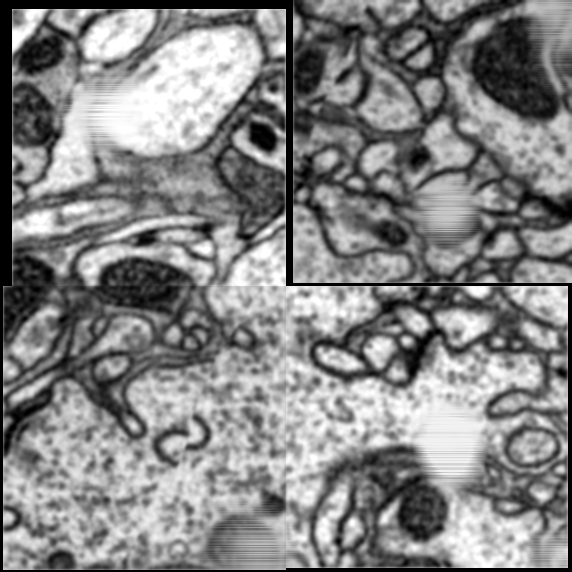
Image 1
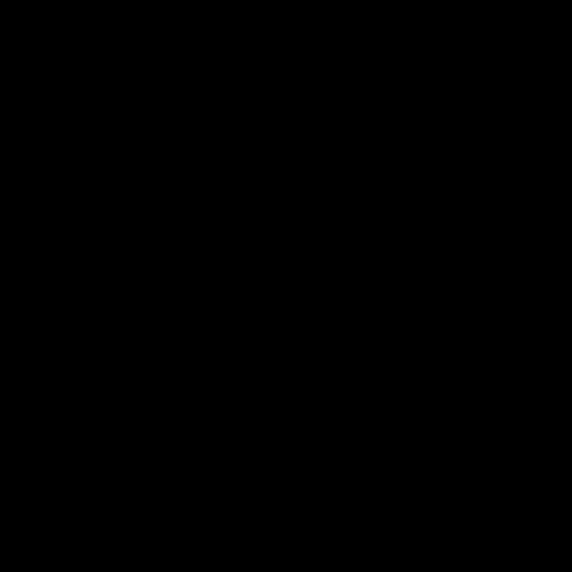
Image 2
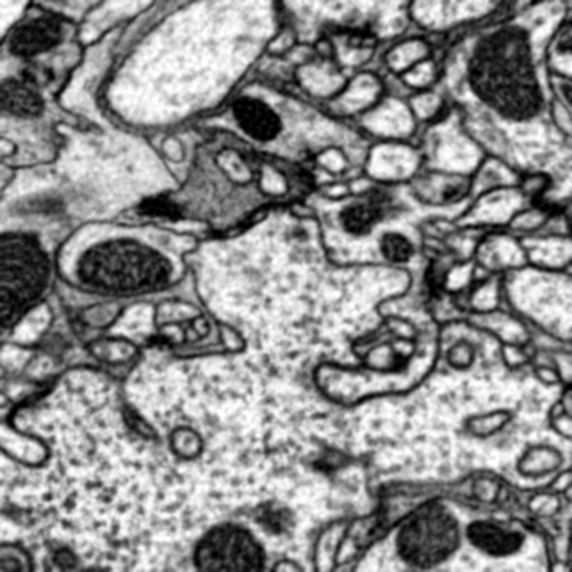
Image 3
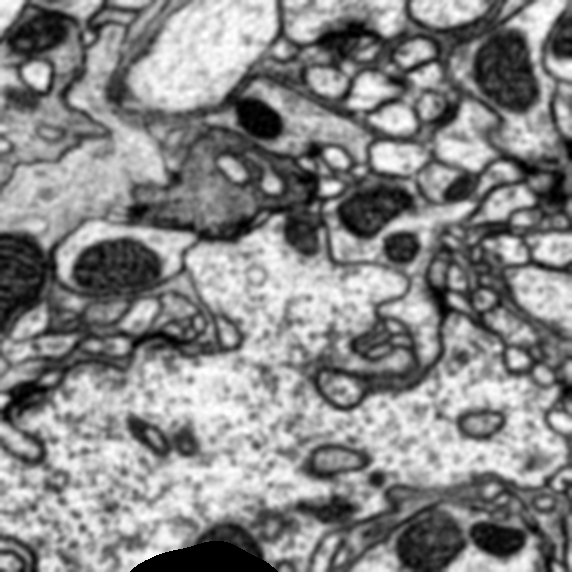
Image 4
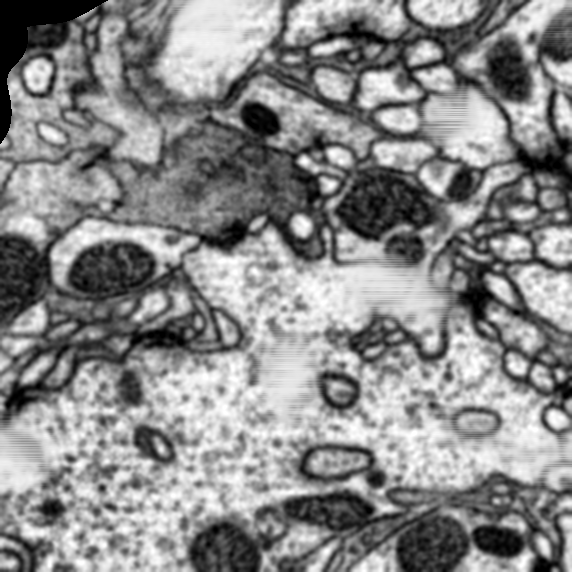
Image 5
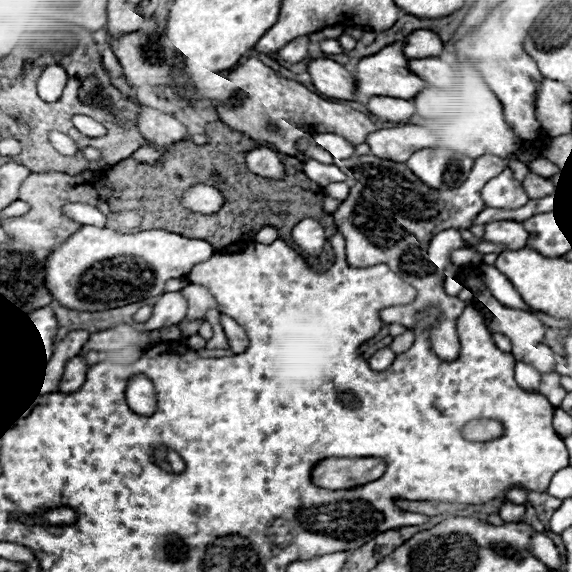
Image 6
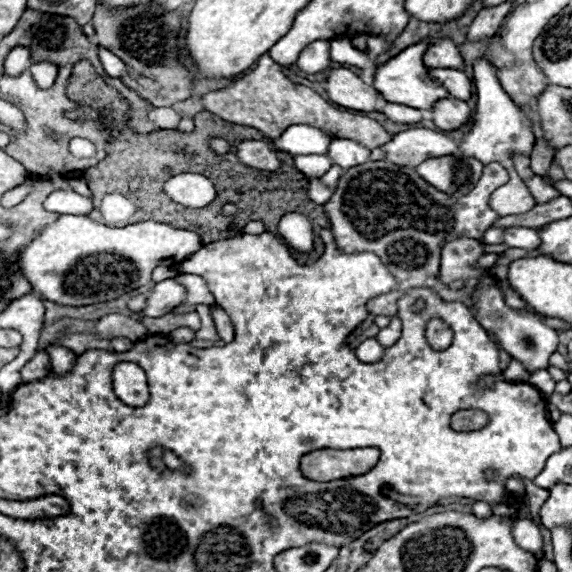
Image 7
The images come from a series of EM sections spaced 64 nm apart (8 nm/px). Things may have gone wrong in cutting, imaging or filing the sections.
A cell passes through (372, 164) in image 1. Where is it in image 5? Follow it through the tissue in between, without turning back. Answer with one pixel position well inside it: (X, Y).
(405, 155)

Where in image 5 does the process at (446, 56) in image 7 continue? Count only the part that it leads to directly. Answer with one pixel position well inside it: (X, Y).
(423, 52)

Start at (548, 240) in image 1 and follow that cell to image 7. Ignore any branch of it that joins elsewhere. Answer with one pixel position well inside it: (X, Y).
(569, 240)

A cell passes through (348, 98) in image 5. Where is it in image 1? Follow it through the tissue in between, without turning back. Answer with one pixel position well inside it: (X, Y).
(318, 71)

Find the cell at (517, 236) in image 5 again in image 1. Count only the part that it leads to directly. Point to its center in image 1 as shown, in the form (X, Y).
(504, 246)

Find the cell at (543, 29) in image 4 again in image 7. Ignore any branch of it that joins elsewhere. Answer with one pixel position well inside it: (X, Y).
(513, 54)

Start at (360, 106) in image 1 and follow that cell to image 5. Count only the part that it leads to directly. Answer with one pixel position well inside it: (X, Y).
(400, 119)

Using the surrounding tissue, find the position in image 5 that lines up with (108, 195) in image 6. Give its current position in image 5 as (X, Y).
(98, 186)

